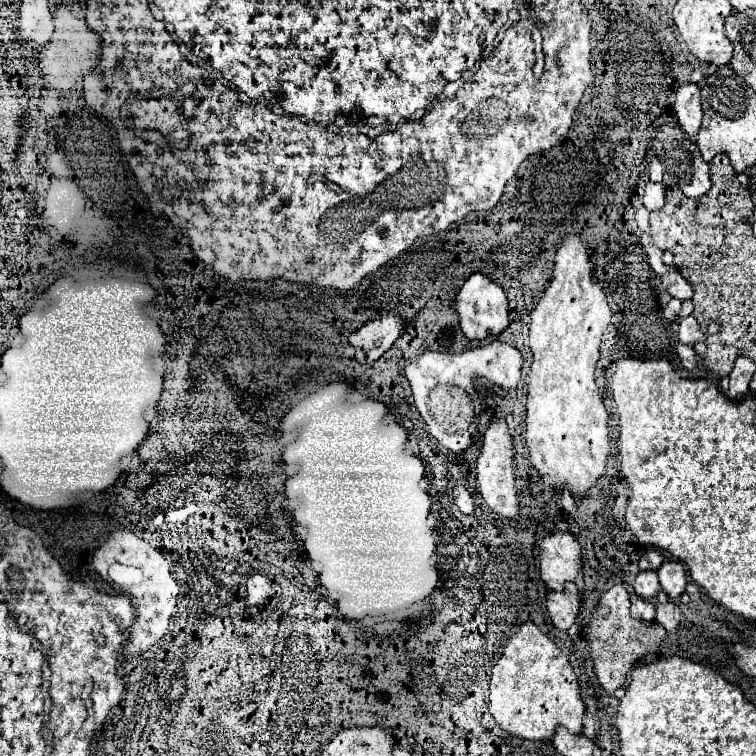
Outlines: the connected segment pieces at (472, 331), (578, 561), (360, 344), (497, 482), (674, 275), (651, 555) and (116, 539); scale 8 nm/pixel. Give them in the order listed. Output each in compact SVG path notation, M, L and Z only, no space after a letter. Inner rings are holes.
M474 273L466 279L466 283L460 287L458 295L456 295L456 311L458 311L458 317L460 317L460 327L462 327L462 333L468 337L468 339L486 339L488 335L500 335L510 319L508 319L508 299L506 299L506 293L500 285L496 285L494 281L490 281L488 277L484 277L482 273Z
M552 533L540 543L540 577L552 591L562 591L566 581L576 581L582 569L582 547L574 533Z
M382 315L374 321L368 321L358 331L350 333L350 343L356 349L354 359L360 363L376 361L402 335L404 327L406 321L400 315Z
M504 421L492 423L484 433L484 443L476 463L476 484L484 502L490 509L494 509L494 513L520 521L520 503L514 487L514 447Z
M670 267L668 269L668 273L662 277L662 285L664 285L664 289L672 295L672 297L678 297L678 299L692 299L692 295L694 295L694 289L692 289L692 285L678 273L678 269L676 267Z
M648 549L648 551L642 555L638 567L640 567L640 571L646 571L646 569L656 571L656 569L662 565L662 561L664 561L664 557L662 557L660 551L656 551L656 549Z
M126 527L114 529L114 533L94 551L92 563L104 581L110 581L109 574L124 595L131 596L137 601L136 609L134 609L136 617L134 617L134 625L130 629L130 641L124 648L124 655L136 657L140 653L146 653L148 645L152 643L150 641L152 635L158 633L156 629L166 631L168 619L162 619L166 615L166 607L172 607L178 603L178 583L170 575L170 563L158 549L154 549L148 541L144 541L142 537L138 537L134 531L130 531ZM114 561L118 562L114 563ZM110 563L113 564L108 571ZM152 565L156 565L156 567L152 567Z

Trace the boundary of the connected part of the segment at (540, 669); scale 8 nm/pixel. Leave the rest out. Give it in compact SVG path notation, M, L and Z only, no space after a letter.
M526 621L518 627L518 631L506 641L504 649L498 649L498 705L494 705L494 709L498 707L498 715L506 715L506 721L496 721L504 731L520 737L520 739L528 739L528 741L550 741L552 735L554 735L554 729L558 725L564 725L570 733L582 733L582 727L584 727L584 713L586 713L586 707L584 707L584 701L582 701L582 695L580 695L580 689L578 689L578 679L568 663L568 657L558 649L558 645L554 641L550 641L532 621Z

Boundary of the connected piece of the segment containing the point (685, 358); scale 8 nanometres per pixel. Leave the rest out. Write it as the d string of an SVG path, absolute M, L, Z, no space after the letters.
M678 343L678 345L676 345L676 353L678 353L678 357L680 357L682 367L686 367L688 371L694 371L694 369L696 369L696 353L694 353L694 349L692 349L690 345Z

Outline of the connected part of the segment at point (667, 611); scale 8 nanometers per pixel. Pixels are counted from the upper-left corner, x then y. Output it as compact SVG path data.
M666 601L666 603L658 603L656 605L656 621L666 629L666 631L674 631L680 625L680 607L674 601Z

